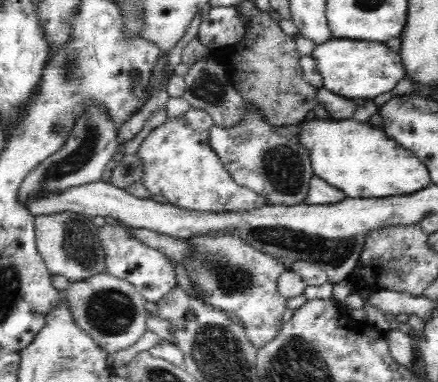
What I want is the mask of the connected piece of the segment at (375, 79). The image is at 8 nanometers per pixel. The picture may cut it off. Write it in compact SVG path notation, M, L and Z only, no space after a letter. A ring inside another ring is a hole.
M332 38L316 45L311 56L323 79L323 87L351 100L373 100L380 93L394 89L398 81L405 77L405 67L402 65L399 52L392 51L386 43L374 40Z

